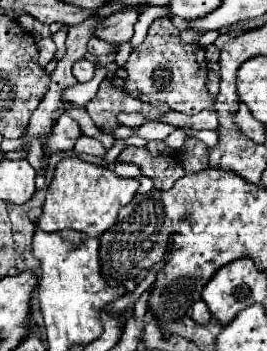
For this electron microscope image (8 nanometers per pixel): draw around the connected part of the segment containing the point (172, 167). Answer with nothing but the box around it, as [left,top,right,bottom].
[117,147,185,191]

